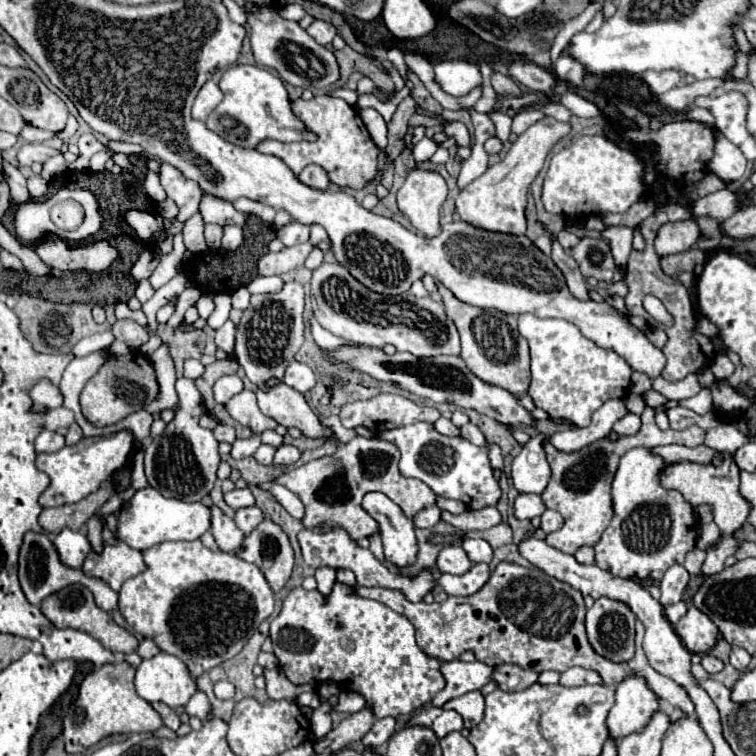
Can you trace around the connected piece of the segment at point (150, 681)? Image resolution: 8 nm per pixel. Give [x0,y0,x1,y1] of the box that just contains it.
[135,651,197,709]

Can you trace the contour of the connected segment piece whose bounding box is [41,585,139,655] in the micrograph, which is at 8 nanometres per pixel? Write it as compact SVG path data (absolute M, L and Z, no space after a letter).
M67 585L67 587L63 587L61 591L49 595L49 597L41 603L41 611L43 611L43 615L45 615L57 629L71 627L71 629L85 631L85 633L89 633L91 637L95 637L103 647L107 647L109 651L113 651L113 653L125 655L125 653L137 651L137 647L139 647L139 641L135 639L133 633L129 633L125 627L117 625L107 611L103 611L103 609L99 609L99 607L95 605L93 593L91 593L85 585Z

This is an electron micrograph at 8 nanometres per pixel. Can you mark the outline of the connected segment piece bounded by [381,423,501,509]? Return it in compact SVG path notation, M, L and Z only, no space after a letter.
M413 423L407 427L397 427L391 431L383 431L381 437L397 443L401 451L401 475L423 481L433 489L435 495L463 501L467 509L483 509L497 505L501 497L501 487L499 481L493 477L487 447L477 447L463 437L445 437L437 433L431 423Z

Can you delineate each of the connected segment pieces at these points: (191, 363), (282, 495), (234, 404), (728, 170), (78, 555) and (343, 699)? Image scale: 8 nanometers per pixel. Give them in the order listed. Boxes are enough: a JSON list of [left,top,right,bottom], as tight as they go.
[[185,359,205,379],[263,483,305,519],[229,389,277,434],[707,131,747,181],[53,529,91,569],[333,691,365,713]]

